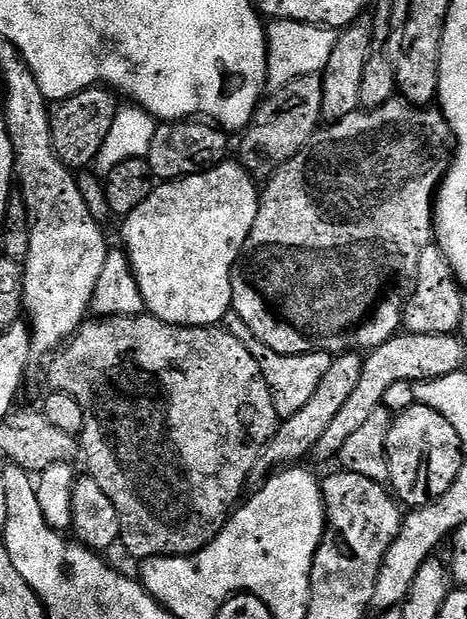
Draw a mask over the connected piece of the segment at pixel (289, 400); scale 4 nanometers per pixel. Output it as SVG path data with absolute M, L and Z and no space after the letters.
M233 310L227 313L227 317L221 324L229 334L233 334L233 338L237 338L237 342L241 342L245 346L245 350L249 350L249 354L253 354L253 358L257 358L267 379L267 384L271 387L271 397L280 418L297 414L297 410L301 410L301 406L305 406L305 402L309 402L309 398L313 398L313 390L317 390L321 378L325 378L326 372L329 371L333 359L332 353L306 352L300 356L277 354L273 350L269 350L269 346L261 343L253 334L253 330L249 330L249 326L245 326L245 322L241 322L241 318Z

